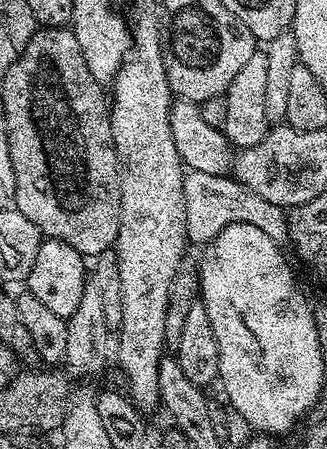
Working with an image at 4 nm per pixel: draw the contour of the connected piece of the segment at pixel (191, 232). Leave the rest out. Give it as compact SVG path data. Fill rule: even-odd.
M188 170L183 179L183 203L187 207L185 236L200 247L208 246L228 225L235 223L251 223L251 227L259 227L278 243L284 242L289 236L286 210L267 203L267 199L259 199L255 191L243 187L229 175L220 177L206 175L204 171Z

